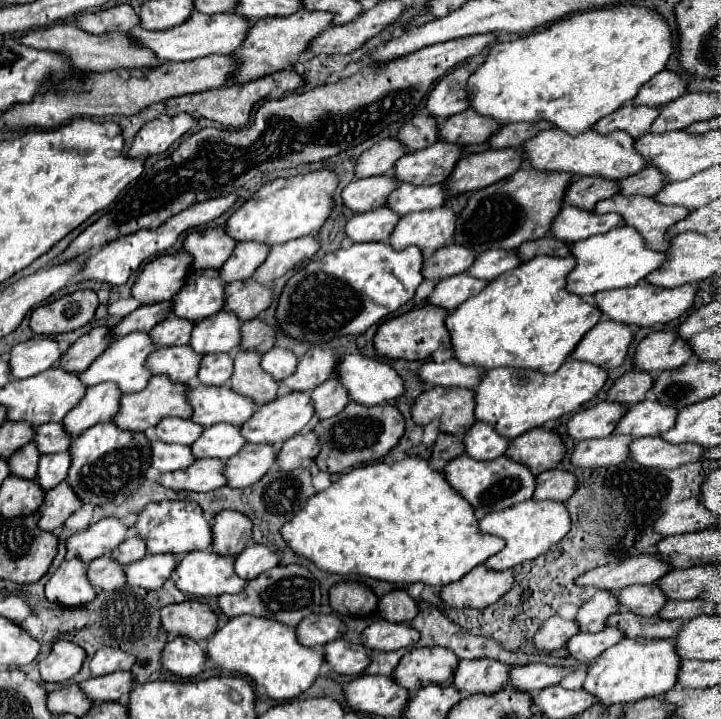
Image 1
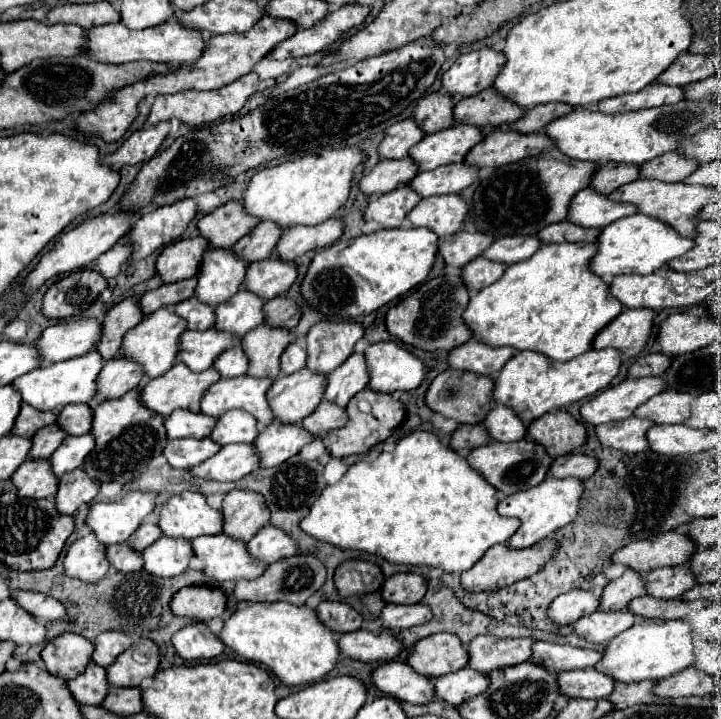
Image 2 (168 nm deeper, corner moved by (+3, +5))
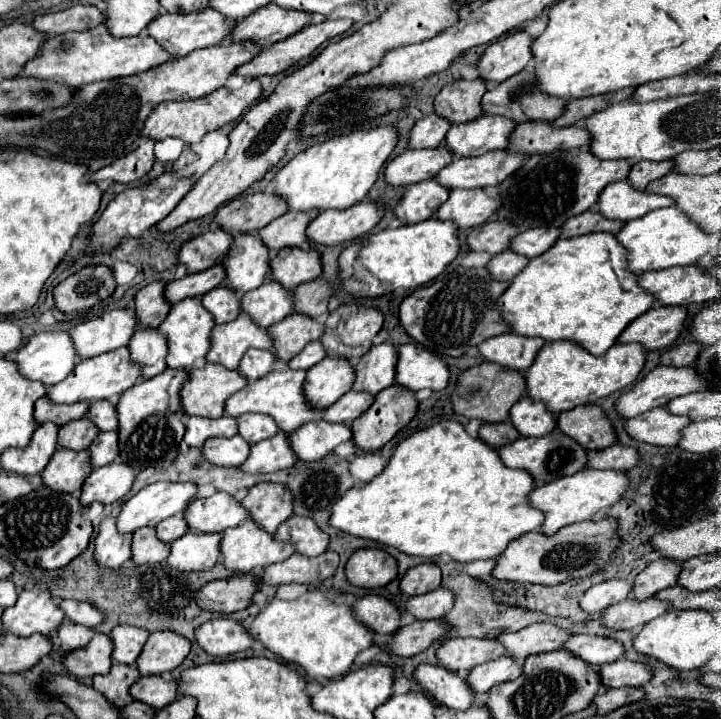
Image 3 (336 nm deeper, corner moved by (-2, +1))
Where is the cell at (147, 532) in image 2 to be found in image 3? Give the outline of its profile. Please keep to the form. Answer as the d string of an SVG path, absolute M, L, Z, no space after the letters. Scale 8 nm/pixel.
M183 514L171 516L171 518L167 518L167 520L163 520L163 522L157 524L157 536L159 536L159 540L163 540L167 544L175 542L177 538L181 538L187 532L189 532L189 526L185 526Z

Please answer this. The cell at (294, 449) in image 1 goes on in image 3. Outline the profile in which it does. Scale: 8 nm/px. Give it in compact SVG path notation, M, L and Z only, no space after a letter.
M349 390L343 394L335 404L323 410L323 418L327 422L343 422L351 424L355 418L359 418L371 404L375 402L375 396L369 392L355 392Z

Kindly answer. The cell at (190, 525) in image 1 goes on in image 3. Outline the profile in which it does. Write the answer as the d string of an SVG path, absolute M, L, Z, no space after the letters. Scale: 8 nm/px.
M217 492L209 498L197 498L185 510L185 520L197 532L223 532L247 520L251 514L227 492Z

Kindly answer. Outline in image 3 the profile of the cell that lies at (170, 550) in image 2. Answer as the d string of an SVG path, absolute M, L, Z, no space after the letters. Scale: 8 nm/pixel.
M187 532L171 544L167 558L175 570L209 570L219 560L221 534L195 534Z

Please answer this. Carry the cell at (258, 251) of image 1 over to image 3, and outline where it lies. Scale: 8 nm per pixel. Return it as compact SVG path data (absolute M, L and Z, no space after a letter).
M285 212L283 216L275 218L271 224L259 230L259 236L271 250L281 250L285 246L297 246L297 248L307 248L309 238L305 234L309 222L317 214L293 214Z

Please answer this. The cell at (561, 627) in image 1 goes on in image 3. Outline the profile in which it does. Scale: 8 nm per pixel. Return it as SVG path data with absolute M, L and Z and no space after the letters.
M611 578L601 584L591 586L581 598L581 608L587 612L603 612L615 602L621 602L631 596L631 582L621 578Z

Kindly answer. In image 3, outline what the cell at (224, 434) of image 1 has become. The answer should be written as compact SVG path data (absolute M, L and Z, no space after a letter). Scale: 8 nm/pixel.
M243 414L243 416L239 416L239 434L249 444L257 444L265 438L275 436L277 432L279 432L277 424L267 414Z

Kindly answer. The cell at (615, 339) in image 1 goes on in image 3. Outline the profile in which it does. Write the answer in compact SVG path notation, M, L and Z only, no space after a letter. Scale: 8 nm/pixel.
M657 306L633 320L617 342L641 342L647 350L661 350L671 346L685 328L687 308Z

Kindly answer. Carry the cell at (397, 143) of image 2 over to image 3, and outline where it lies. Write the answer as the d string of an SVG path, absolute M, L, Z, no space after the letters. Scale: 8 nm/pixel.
M437 114L425 116L413 126L409 144L413 148L437 148L445 140L445 134L449 128L451 128L451 122L447 122L445 118Z

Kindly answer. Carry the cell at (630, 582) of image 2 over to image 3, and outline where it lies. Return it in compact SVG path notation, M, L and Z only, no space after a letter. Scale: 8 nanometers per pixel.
M657 558L649 562L647 568L639 572L633 582L633 596L649 598L663 588L675 586L679 572L681 572L681 562L671 562L669 558Z

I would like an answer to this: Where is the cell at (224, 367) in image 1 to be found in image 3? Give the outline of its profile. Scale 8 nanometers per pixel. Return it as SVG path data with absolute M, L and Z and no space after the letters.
M251 348L245 352L243 360L241 360L241 366L239 366L239 372L249 380L257 380L265 374L269 374L273 368L275 368L275 354L271 350L257 350L257 348Z

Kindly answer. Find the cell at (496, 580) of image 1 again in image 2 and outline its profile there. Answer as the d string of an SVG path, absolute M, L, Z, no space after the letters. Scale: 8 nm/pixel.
M542 540L542 548L532 546L524 550L508 550L504 544L496 544L486 550L484 558L480 558L476 566L472 566L468 572L462 574L462 588L464 590L500 590L504 586L510 586L522 578L536 574L536 570L540 570L550 560L552 550L554 550L554 544L550 540Z

